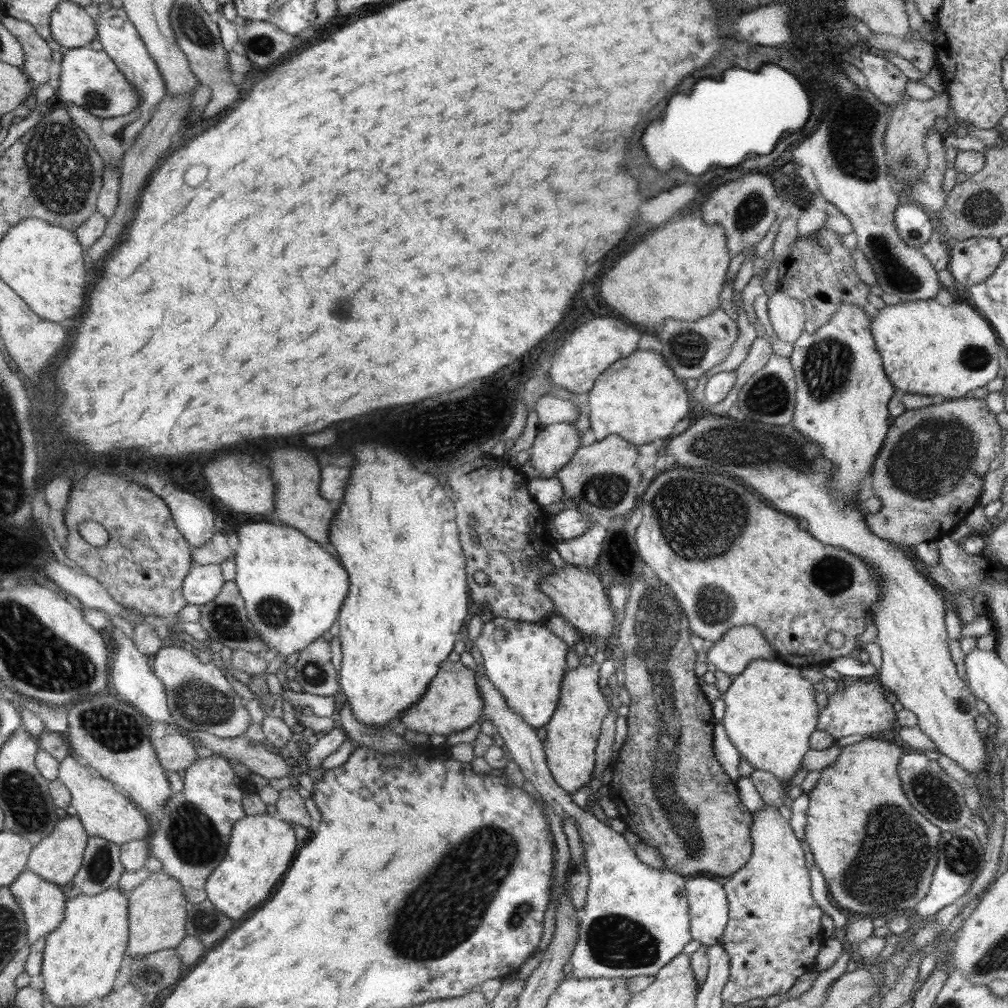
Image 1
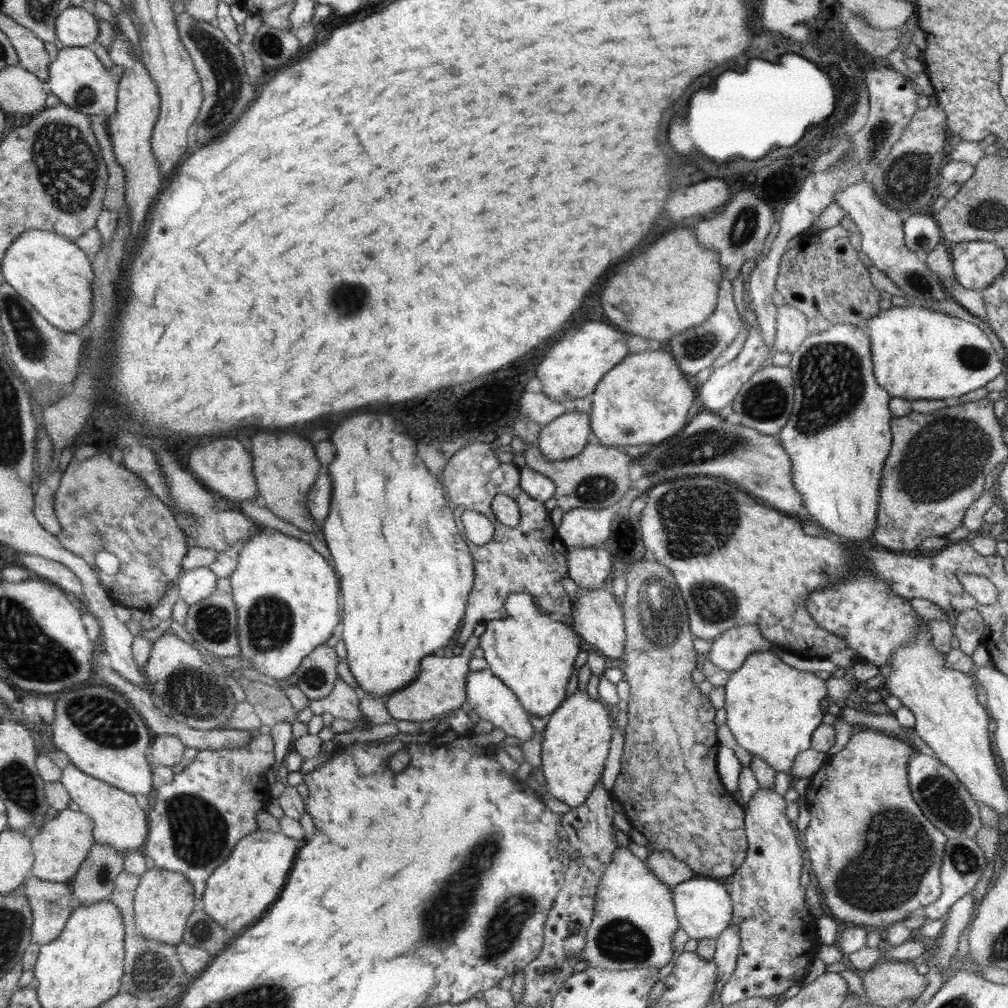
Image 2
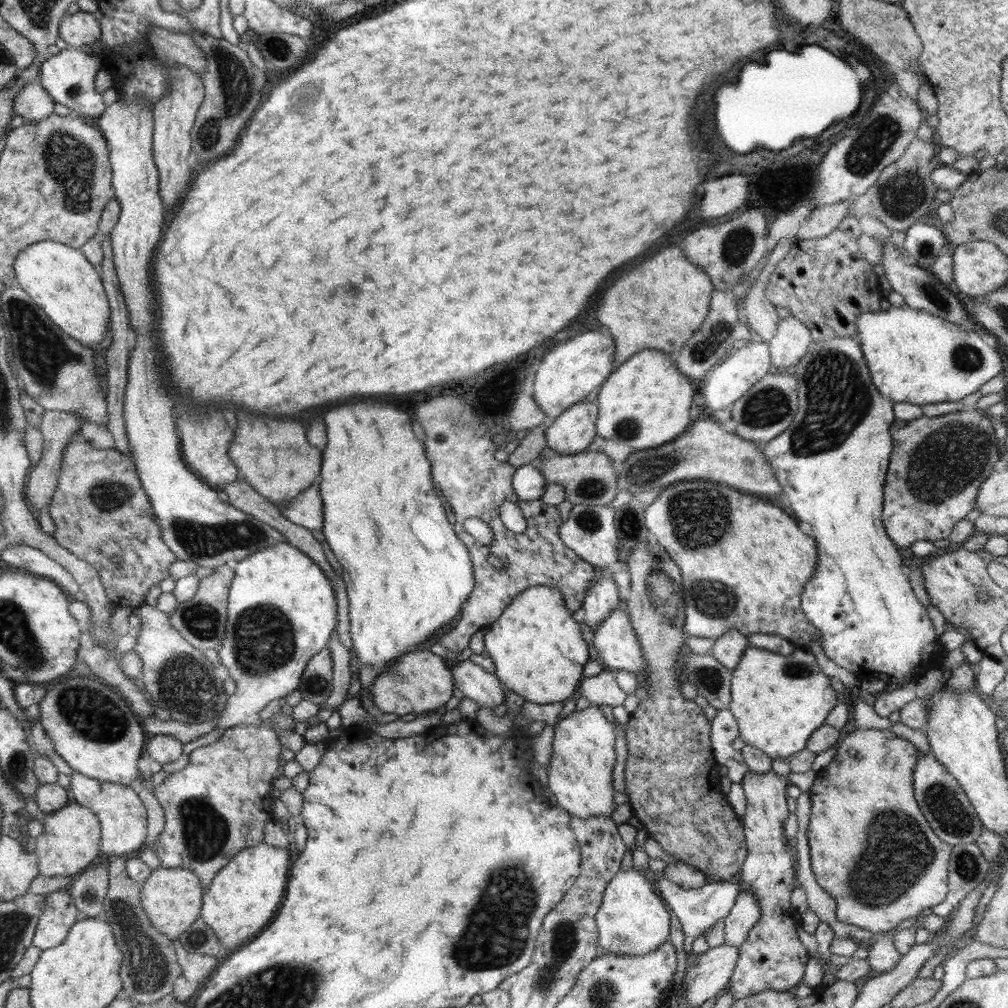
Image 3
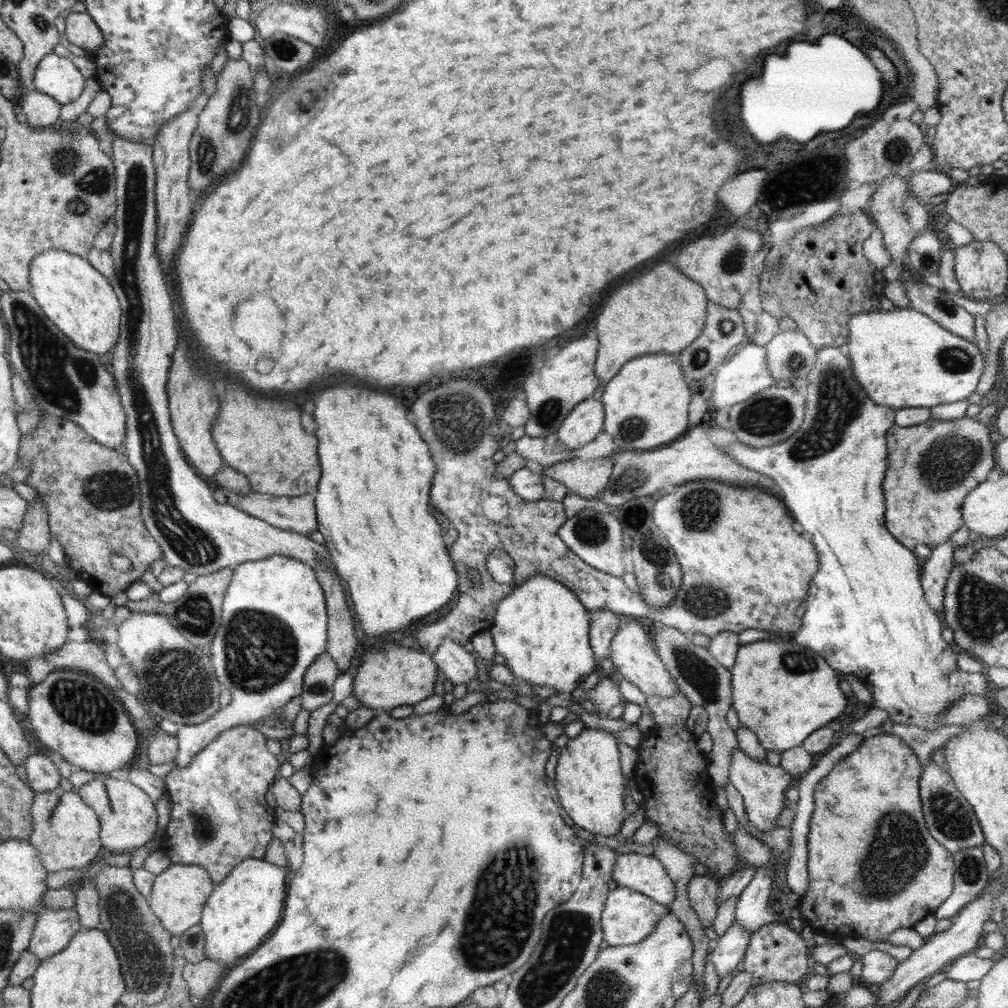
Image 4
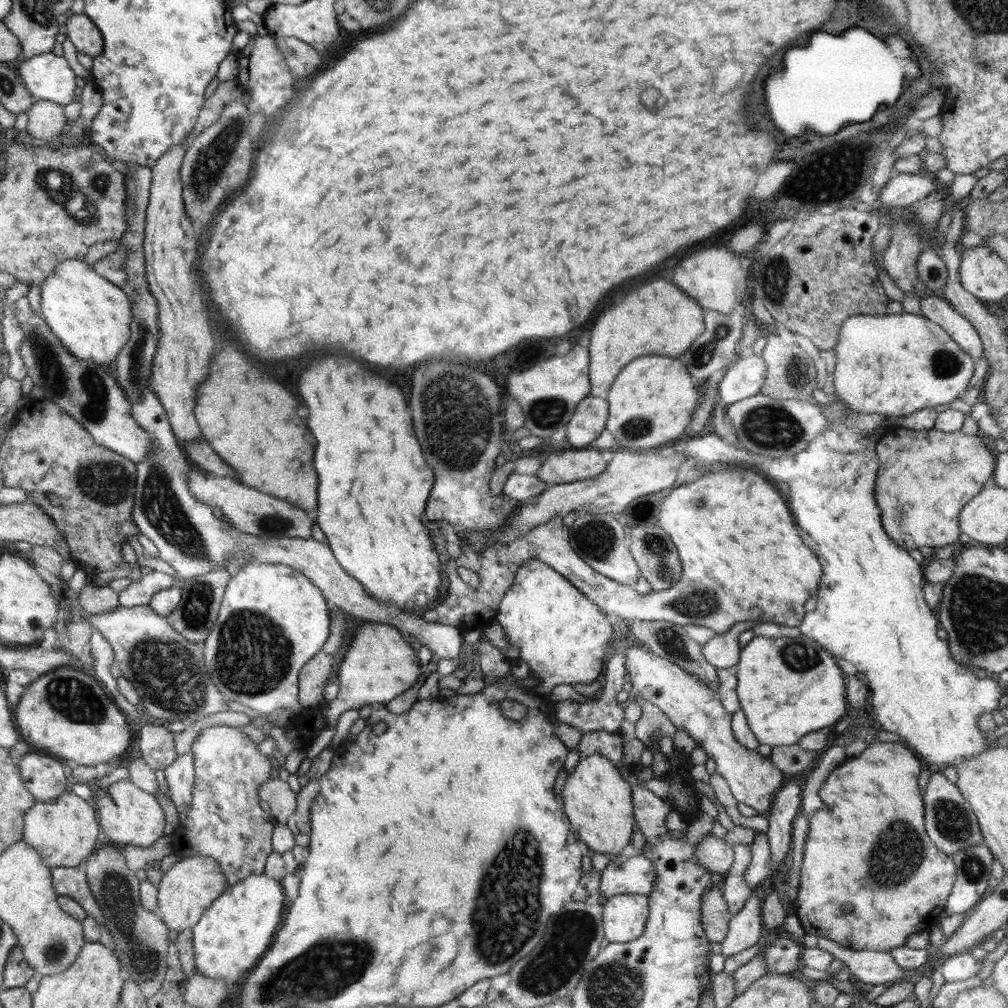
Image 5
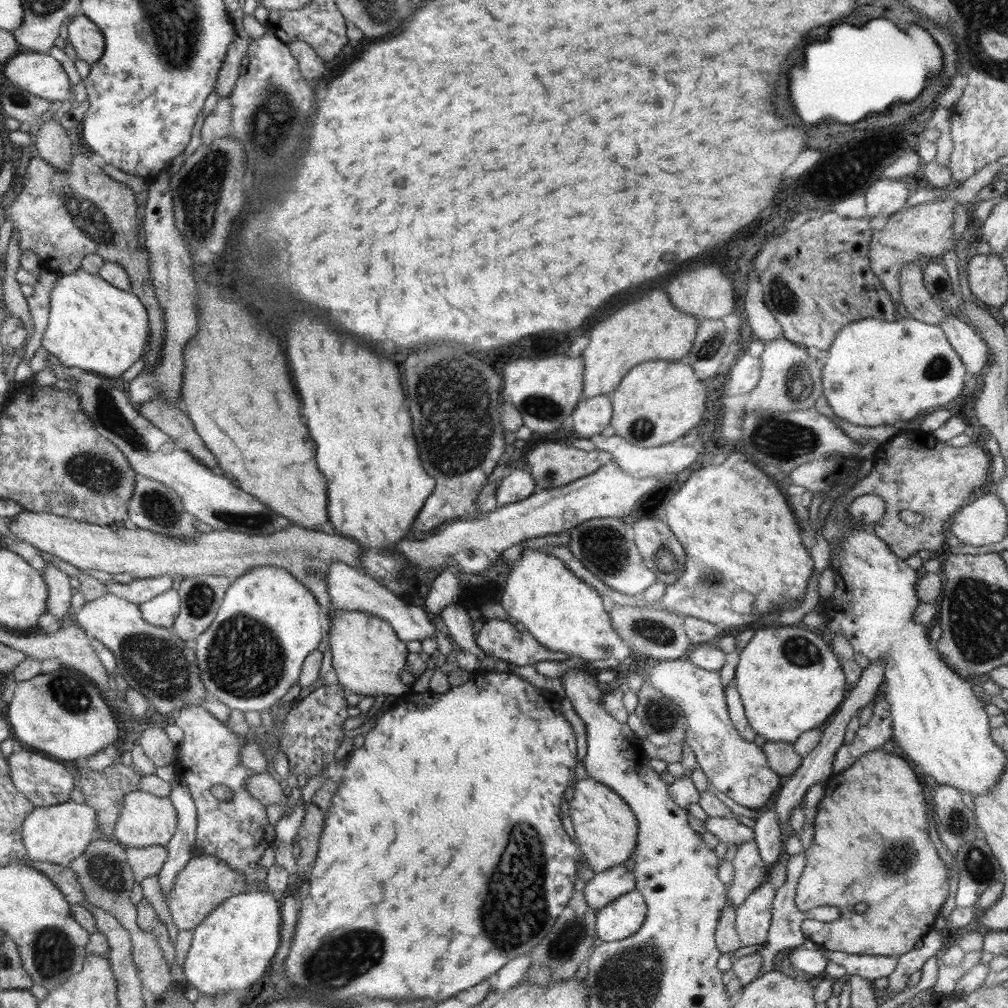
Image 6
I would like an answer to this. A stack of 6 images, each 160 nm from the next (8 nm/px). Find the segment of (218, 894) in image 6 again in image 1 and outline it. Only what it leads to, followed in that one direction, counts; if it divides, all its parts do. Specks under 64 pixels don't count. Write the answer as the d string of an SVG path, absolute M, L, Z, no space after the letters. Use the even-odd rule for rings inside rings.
M163 871L151 874L142 881L131 893L128 899L129 910L129 946L126 952L133 959L156 951L175 949L187 935L185 924L187 905L181 884Z

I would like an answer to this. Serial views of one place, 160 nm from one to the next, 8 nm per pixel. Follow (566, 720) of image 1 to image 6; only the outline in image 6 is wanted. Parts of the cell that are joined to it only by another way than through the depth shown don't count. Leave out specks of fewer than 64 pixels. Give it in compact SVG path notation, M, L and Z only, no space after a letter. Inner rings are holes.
M588 776L574 784L574 797L570 801L570 816L577 844L587 860L588 868L595 873L614 866L624 865L634 853L637 843L638 821L622 797L606 784Z

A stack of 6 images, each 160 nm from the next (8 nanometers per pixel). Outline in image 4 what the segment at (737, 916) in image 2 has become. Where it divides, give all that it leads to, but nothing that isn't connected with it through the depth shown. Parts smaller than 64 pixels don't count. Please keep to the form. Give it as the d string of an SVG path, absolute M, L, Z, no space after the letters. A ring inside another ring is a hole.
M735 750L732 752L729 767L729 781L744 798L744 807L748 824L752 824L759 830L767 831L777 828L775 820L780 813L788 806L786 790L790 786L792 775L786 773L780 766L770 766L756 762L748 758L744 752ZM773 922L751 933L741 969L751 974L752 986L782 981L795 983L810 972L810 946L788 924Z

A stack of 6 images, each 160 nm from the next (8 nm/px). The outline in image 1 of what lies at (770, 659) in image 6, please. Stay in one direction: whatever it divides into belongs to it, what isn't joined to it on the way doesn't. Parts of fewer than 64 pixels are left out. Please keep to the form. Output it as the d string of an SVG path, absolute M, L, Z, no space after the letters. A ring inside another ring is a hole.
M758 659L750 662L737 675L733 675L728 690L723 694L725 715L721 720L728 739L746 758L754 770L766 770L782 781L791 779L802 766L804 756L810 751L809 740L815 732L820 711L814 699L815 690L800 673L800 668L778 659L776 661Z

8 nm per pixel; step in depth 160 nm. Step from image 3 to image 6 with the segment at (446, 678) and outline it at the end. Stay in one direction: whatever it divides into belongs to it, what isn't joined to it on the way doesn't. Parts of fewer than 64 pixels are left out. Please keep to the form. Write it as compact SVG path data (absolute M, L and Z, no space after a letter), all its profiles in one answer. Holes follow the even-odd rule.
M333 608L331 620L329 620L329 649L327 659L332 663L333 669L336 670L339 684L344 690L354 692L363 697L392 695L400 697L405 695L410 686L404 684L398 675L406 668L408 649L406 643L397 637L395 630L385 620L377 616L370 616L360 611L343 611L342 609Z

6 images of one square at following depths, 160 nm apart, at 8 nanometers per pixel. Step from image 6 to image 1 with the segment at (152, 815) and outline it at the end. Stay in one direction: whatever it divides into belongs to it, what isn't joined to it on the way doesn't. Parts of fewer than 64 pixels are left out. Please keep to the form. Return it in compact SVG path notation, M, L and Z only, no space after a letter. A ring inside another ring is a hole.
M68 755L59 764L58 780L64 783L71 795L71 806L81 820L88 836L100 837L118 845L131 840L144 840L148 832L145 814L105 777L85 765L79 758Z

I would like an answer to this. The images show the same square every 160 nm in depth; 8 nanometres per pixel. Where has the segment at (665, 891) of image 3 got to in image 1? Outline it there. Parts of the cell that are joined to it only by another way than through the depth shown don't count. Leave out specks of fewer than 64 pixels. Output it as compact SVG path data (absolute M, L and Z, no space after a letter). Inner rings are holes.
M692 878L686 881L685 893L691 937L702 945L718 943L729 919L729 902L723 885L709 878Z

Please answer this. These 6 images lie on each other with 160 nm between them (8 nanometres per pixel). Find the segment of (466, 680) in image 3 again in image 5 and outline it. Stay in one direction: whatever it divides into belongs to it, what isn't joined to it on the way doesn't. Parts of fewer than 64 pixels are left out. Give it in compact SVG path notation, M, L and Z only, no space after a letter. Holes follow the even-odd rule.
M134 162L126 164L128 171L124 174L125 191L127 199L125 202L125 219L127 224L127 231L121 238L120 243L126 248L126 284L123 285L122 290L126 293L130 303L130 310L132 310L132 317L130 321L130 334L127 343L122 347L118 353L113 367L113 375L117 384L125 392L128 402L131 406L131 413L134 420L151 436L153 440L153 450L151 454L144 460L141 460L135 465L137 468L137 479L135 480L135 493L134 493L134 506L132 507L132 521L139 528L146 538L152 540L159 550L159 557L168 562L177 572L177 578L189 579L195 576L206 574L210 571L215 571L224 568L230 557L237 555L240 551L243 555L250 555L254 558L254 562L260 563L282 563L298 572L301 572L310 579L316 588L325 596L327 607L339 608L343 614L348 617L360 618L374 623L382 623L396 627L402 632L408 632L424 646L427 646L431 652L438 654L440 658L456 658L461 661L466 657L466 654L460 650L463 638L460 629L451 627L450 625L443 625L438 623L431 623L425 621L421 613L412 612L398 608L396 605L390 603L379 603L373 599L364 589L363 586L350 576L333 555L332 549L316 540L298 538L298 537L258 537L254 534L247 532L240 532L233 524L231 524L225 516L217 518L212 513L212 508L199 500L194 498L194 495L187 487L187 474L192 469L192 464L186 458L184 450L180 445L175 432L170 426L167 419L166 409L162 406L161 400L156 396L156 393L149 387L150 376L152 376L151 368L154 358L154 353L157 349L157 342L159 339L159 320L158 320L158 303L149 291L149 284L146 281L146 262L144 259L144 237L145 237L145 224L146 224L146 209L149 203L149 188L151 187L151 168L147 166L140 166Z

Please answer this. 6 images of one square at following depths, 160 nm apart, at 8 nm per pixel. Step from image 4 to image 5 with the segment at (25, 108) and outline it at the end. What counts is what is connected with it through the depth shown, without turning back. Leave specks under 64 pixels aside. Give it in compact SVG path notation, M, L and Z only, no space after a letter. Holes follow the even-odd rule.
M36 99L27 110L29 116L27 131L33 138L55 142L70 125L64 114L63 106L49 100Z

